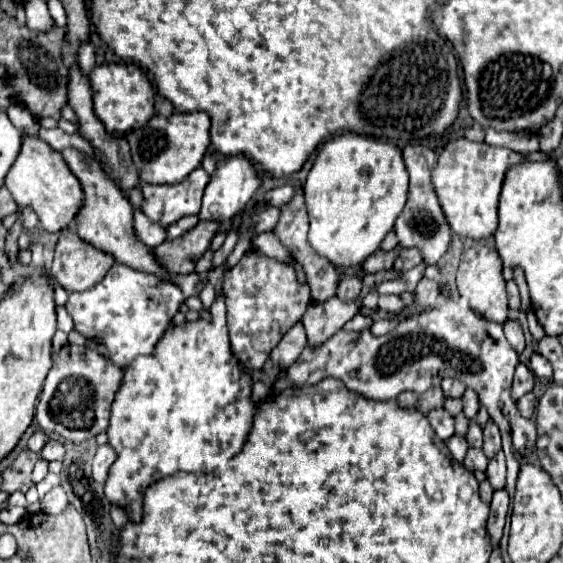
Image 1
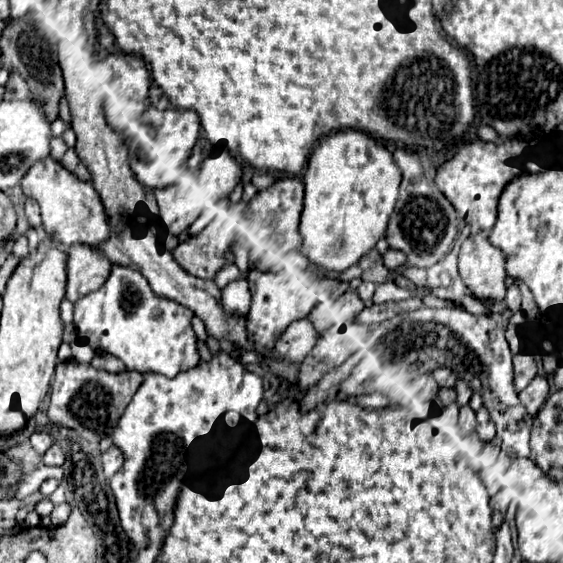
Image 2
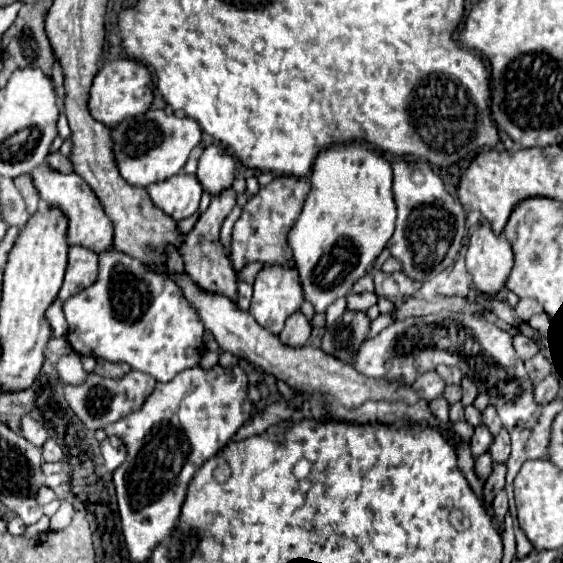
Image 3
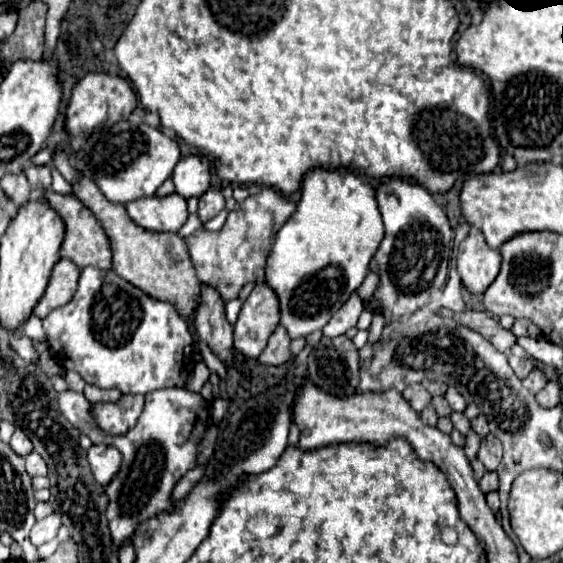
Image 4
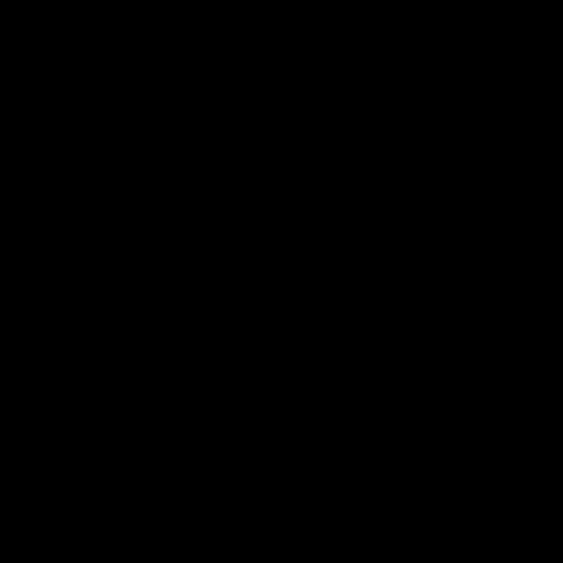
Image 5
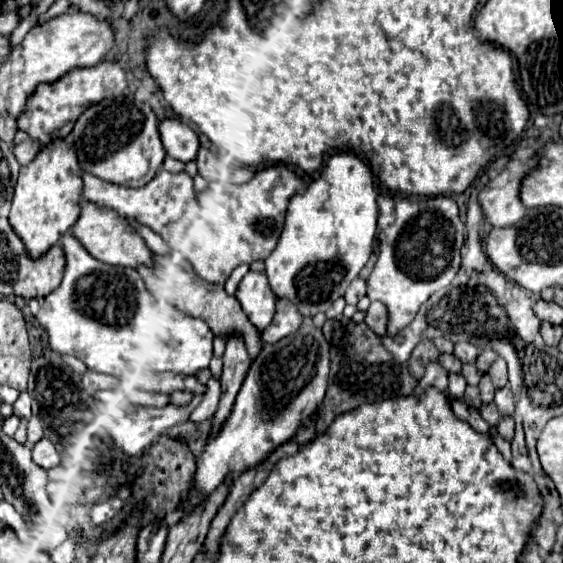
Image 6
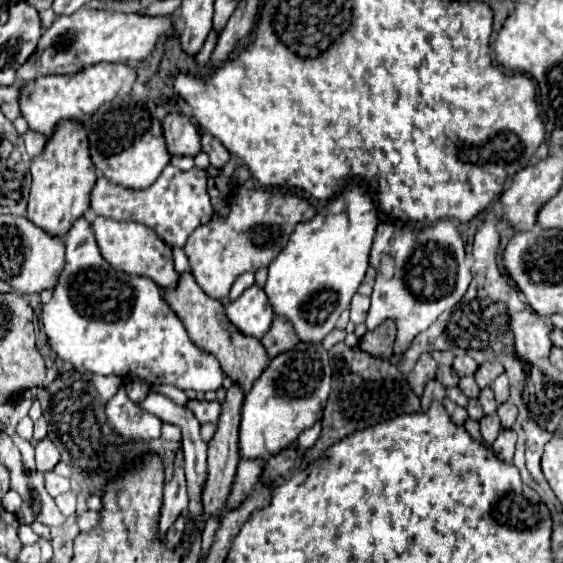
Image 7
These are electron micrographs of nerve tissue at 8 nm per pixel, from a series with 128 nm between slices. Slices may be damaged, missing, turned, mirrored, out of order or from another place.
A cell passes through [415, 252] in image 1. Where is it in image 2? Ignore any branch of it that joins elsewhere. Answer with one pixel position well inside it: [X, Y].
[392, 258]

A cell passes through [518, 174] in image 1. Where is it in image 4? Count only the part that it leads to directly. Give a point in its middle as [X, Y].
[561, 283]

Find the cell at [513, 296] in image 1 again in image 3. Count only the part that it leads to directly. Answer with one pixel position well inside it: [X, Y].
[526, 308]

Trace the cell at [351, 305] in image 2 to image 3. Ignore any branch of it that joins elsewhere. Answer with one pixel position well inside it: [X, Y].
[345, 338]

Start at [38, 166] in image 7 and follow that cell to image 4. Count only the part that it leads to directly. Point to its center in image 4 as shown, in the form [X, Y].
[30, 251]

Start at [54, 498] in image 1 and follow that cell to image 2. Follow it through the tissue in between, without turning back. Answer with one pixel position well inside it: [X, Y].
[60, 515]

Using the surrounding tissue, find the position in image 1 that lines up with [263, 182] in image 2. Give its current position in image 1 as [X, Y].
[268, 187]

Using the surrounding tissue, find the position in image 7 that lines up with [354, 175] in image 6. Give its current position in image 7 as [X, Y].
[359, 192]

